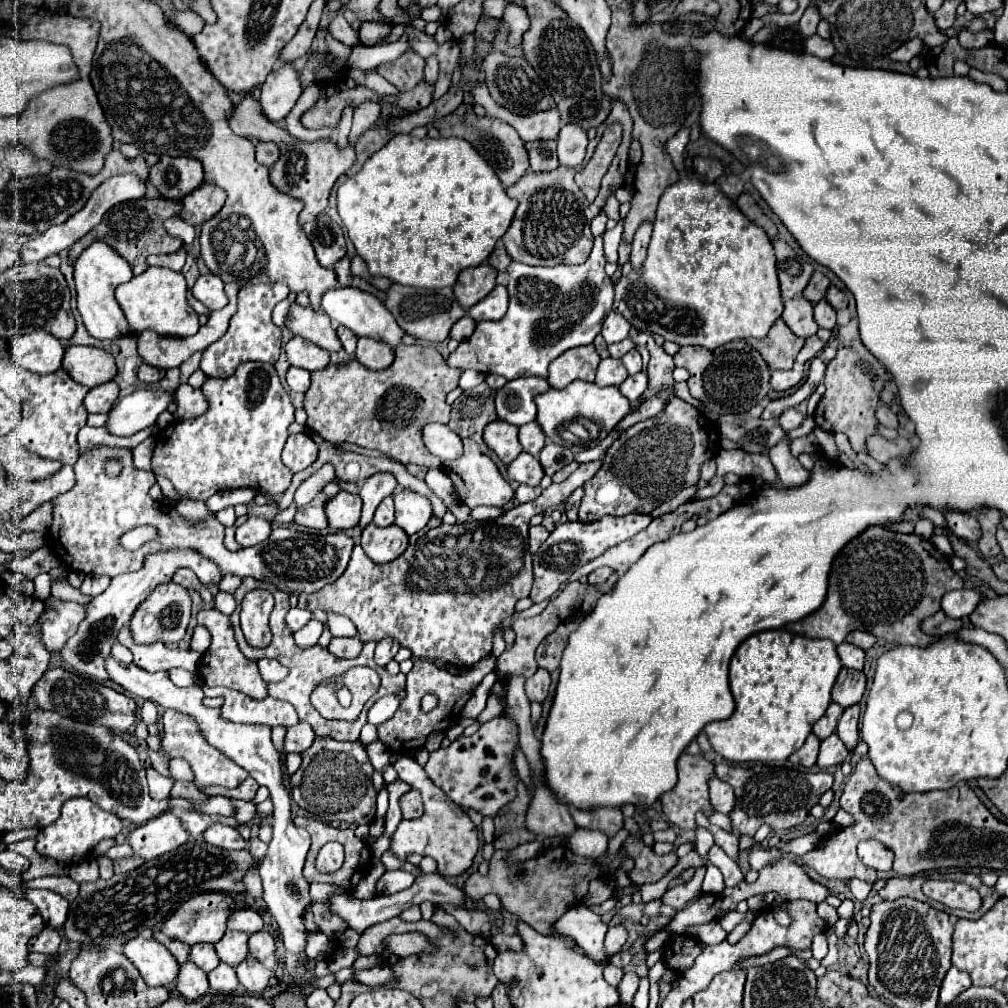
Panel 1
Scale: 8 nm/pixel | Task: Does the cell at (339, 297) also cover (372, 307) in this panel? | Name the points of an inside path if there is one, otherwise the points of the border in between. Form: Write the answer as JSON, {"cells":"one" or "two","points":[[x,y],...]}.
{"cells":"one","points":[[369,301]]}

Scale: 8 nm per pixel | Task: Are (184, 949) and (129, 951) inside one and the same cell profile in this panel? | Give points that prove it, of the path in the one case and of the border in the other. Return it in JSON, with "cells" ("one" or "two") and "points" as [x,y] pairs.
{"cells":"two","points":[[153,937],[156,940],[158,940],[158,942],[161,942],[170,951],[170,954],[174,956],[176,962],[178,962],[178,964],[180,965]]}

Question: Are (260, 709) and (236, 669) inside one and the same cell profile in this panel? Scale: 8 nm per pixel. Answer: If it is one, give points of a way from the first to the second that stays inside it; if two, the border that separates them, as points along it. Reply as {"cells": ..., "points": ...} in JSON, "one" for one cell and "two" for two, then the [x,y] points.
{"cells":"two","points":[[203,684],[208,687],[231,688],[237,691],[237,693],[245,694],[254,700],[268,697]]}

